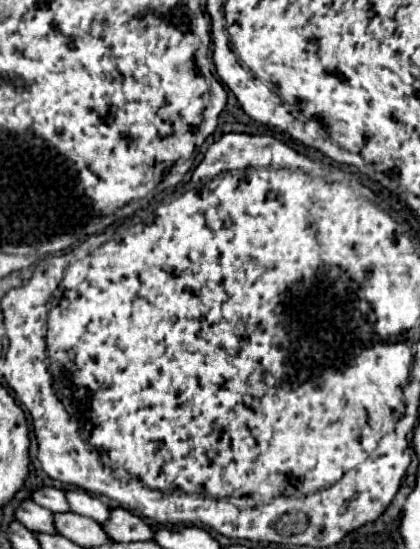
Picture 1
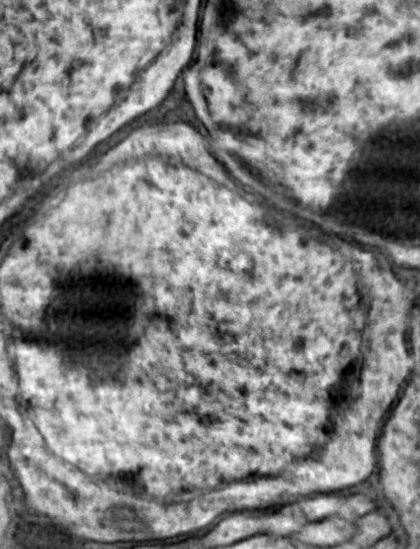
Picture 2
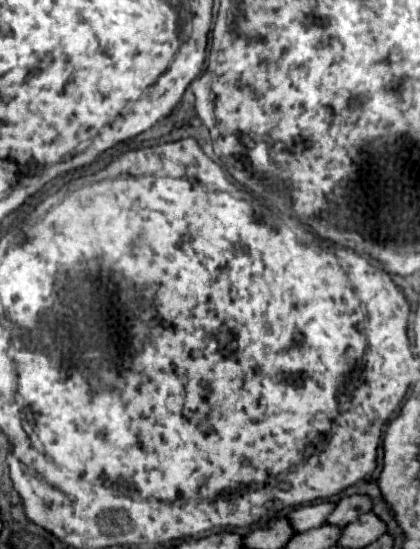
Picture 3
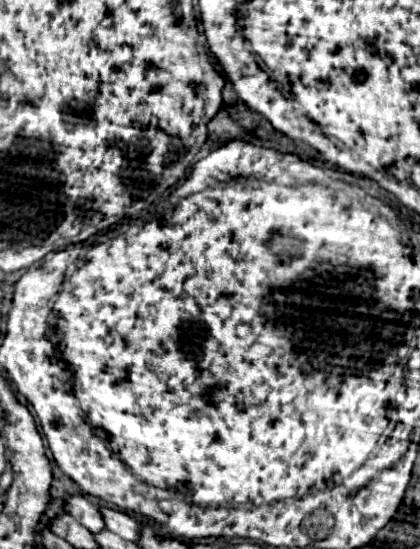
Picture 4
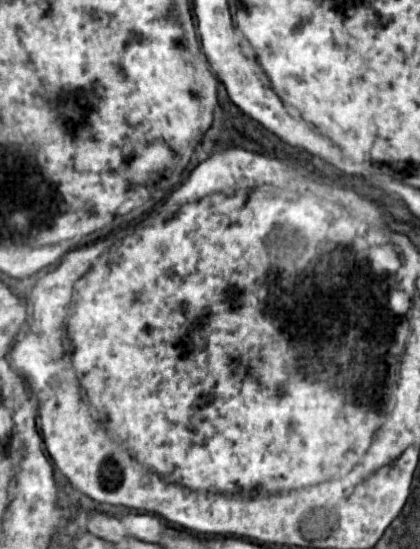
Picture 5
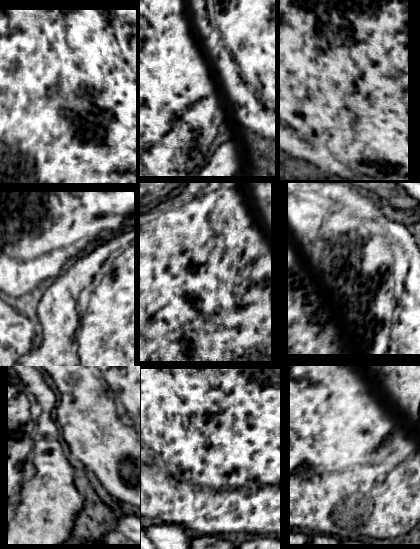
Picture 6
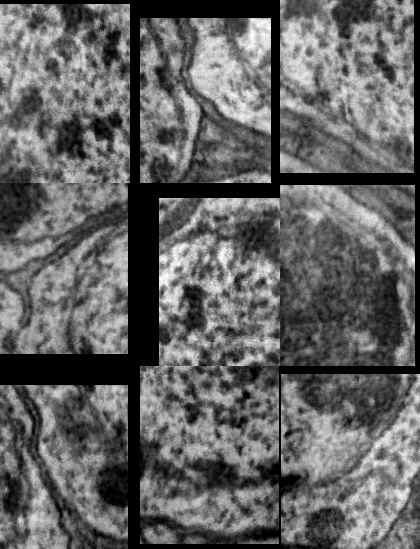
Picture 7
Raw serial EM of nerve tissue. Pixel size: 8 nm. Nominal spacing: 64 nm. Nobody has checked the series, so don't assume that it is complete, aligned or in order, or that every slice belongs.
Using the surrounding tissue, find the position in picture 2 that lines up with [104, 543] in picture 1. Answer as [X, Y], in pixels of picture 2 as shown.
[316, 537]

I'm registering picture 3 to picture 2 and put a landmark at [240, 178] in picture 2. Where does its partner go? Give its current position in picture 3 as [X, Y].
[242, 180]

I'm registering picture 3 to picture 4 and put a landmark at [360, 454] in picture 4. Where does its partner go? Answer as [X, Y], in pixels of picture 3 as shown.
[62, 456]

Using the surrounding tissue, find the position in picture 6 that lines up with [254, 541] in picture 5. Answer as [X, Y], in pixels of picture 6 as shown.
[274, 535]

